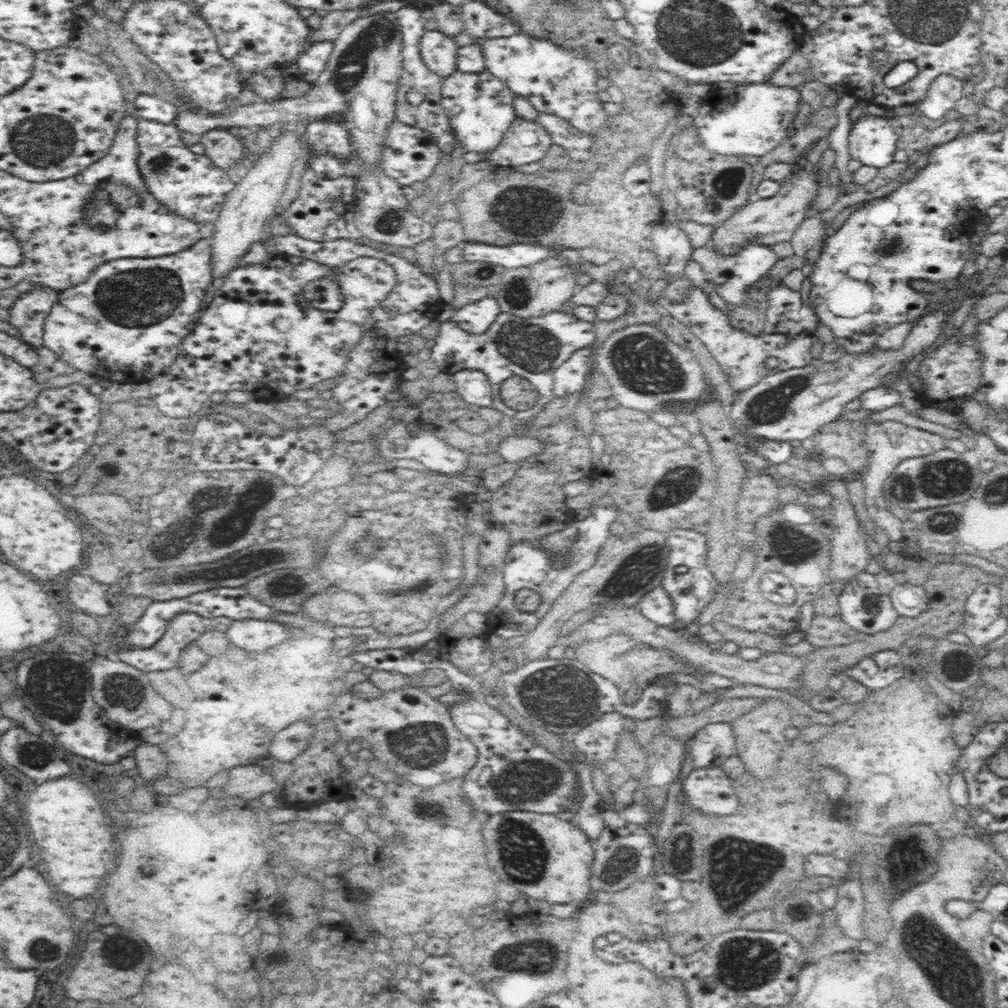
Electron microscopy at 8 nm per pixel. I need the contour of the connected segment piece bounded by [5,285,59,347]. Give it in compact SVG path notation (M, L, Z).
M36 285L31 291L22 293L13 307L9 309L11 318L5 327L32 347L42 346L44 320L50 314L51 308L57 302L58 297L58 291Z

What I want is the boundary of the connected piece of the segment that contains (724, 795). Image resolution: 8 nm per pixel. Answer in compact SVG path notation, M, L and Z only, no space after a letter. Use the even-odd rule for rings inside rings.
M720 767L692 770L683 780L683 796L687 806L706 814L728 815L738 810L736 781L728 778Z

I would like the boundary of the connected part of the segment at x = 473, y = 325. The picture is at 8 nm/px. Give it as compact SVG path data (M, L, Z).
M482 296L469 304L456 308L452 321L462 330L469 333L482 334L491 327L494 319L501 313L500 305L494 296Z

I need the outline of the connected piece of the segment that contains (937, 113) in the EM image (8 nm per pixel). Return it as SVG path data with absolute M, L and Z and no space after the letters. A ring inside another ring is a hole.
M938 76L926 91L926 96L917 103L917 106L920 106L918 114L926 114L930 120L943 121L943 116L948 110L958 107L957 101L963 96L962 88L963 81L954 76Z

